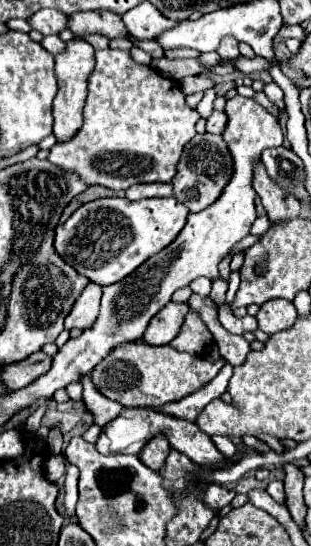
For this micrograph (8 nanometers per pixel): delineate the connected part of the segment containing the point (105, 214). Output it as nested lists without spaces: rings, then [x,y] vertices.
[[[174,197],[140,201],[96,199],[76,209],[66,223],[56,227],[54,247],[80,275],[98,285],[112,285],[170,245],[184,227],[188,213]]]

